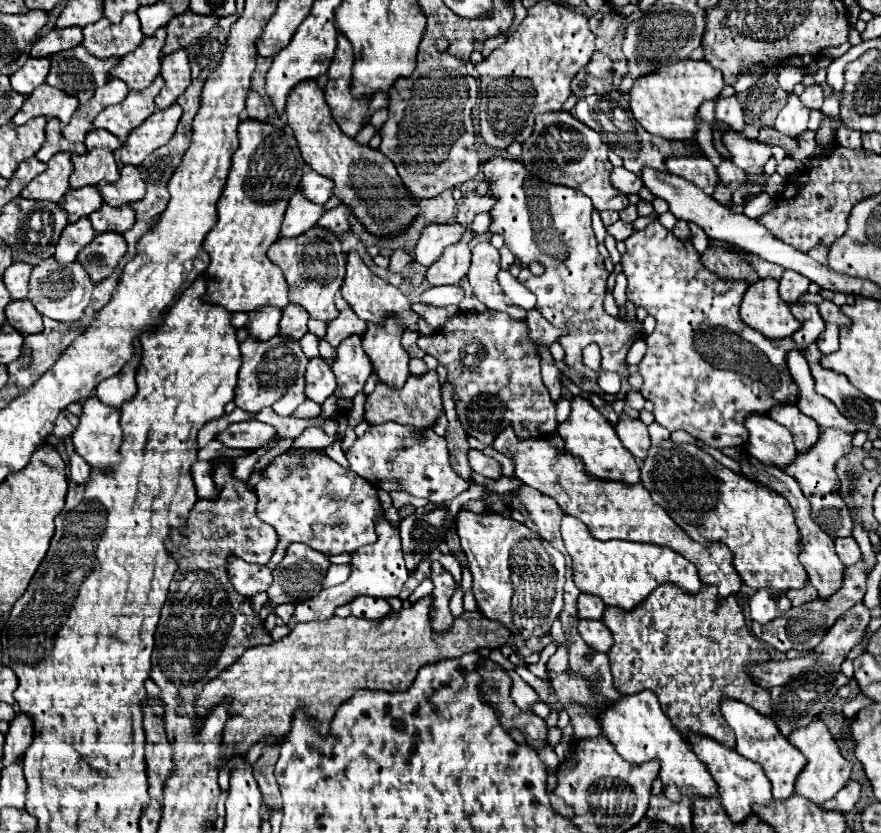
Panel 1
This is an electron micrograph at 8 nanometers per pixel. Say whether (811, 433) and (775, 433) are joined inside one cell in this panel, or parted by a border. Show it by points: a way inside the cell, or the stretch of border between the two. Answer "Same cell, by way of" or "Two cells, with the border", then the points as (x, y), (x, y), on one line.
Two cells, with the border (768, 413), (773, 420), (789, 429), (798, 452)

